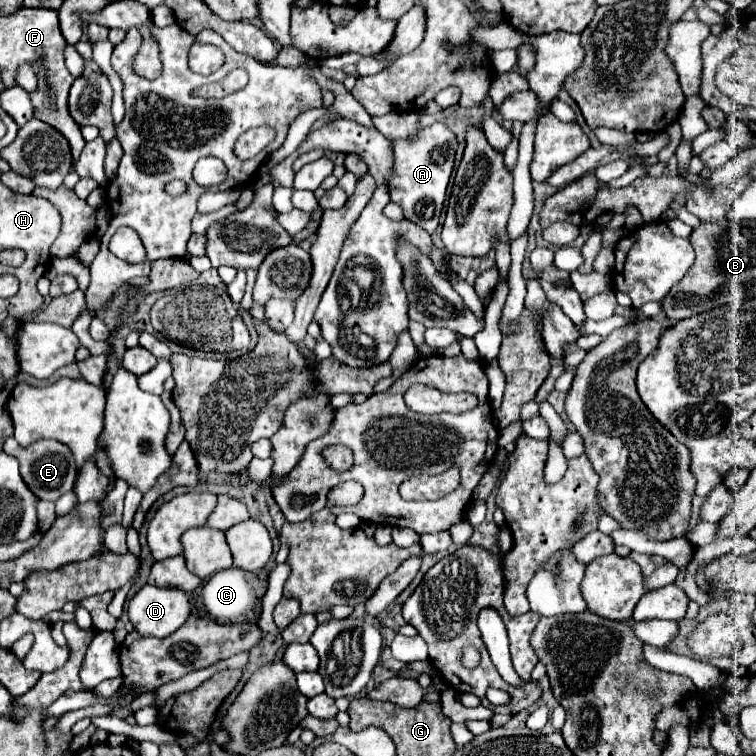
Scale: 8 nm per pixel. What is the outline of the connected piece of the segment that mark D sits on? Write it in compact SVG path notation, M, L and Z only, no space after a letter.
M141 587L129 601L127 615L145 637L169 637L189 617L189 597L179 589Z

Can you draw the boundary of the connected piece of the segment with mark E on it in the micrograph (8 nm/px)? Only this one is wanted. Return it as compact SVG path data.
M9 437L3 445L3 451L17 457L17 461L21 465L21 477L23 477L23 481L27 483L27 487L33 491L33 495L37 499L57 501L63 493L73 489L77 469L75 469L75 461L73 461L73 455L71 455L67 445L63 445L59 441L41 439L41 441L31 443L29 447L21 447L13 437Z

